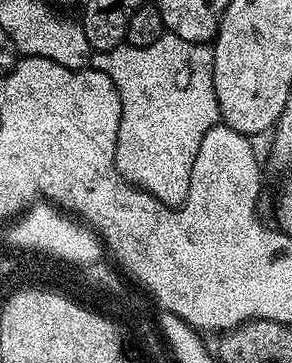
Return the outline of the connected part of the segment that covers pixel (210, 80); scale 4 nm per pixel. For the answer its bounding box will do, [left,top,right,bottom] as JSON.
[92,32,219,207]

